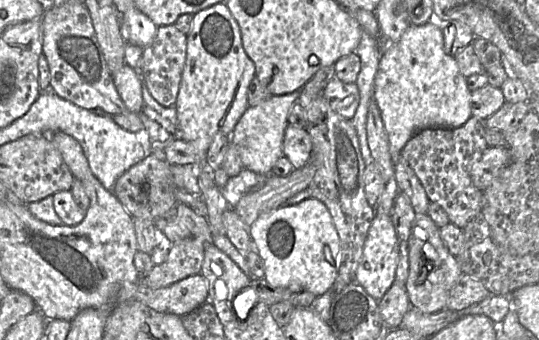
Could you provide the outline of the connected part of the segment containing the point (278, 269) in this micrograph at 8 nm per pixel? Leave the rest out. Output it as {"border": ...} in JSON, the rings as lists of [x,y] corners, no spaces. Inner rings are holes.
{"border":[[[308,198],[296,205],[282,205],[260,215],[248,227],[253,247],[264,261],[264,281],[272,288],[299,286],[316,297],[327,292],[337,278],[340,240],[332,216],[320,200]]]}

